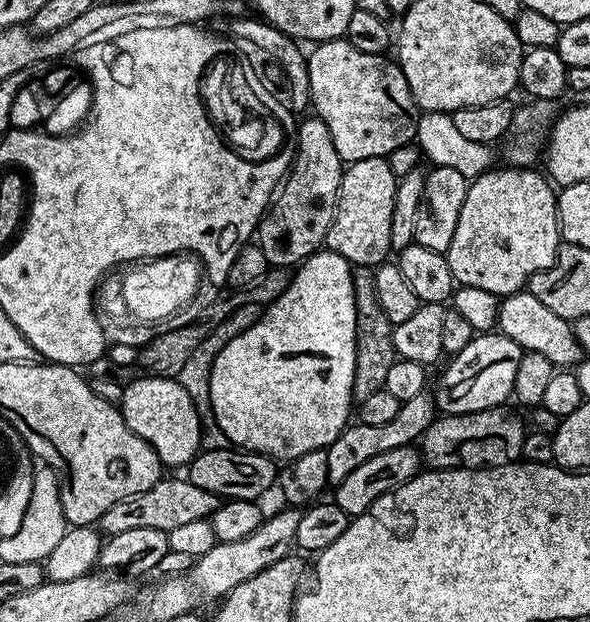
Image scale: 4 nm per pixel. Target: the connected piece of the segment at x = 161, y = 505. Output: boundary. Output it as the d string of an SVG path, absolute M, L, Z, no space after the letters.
M163 478L151 486L151 490L143 490L143 494L131 494L131 498L123 498L123 502L115 502L111 510L101 515L99 528L106 537L123 534L126 530L163 530L170 532L187 522L199 522L212 517L213 512L223 503L222 497L211 494L211 490L203 490L195 486L188 478L169 480Z

